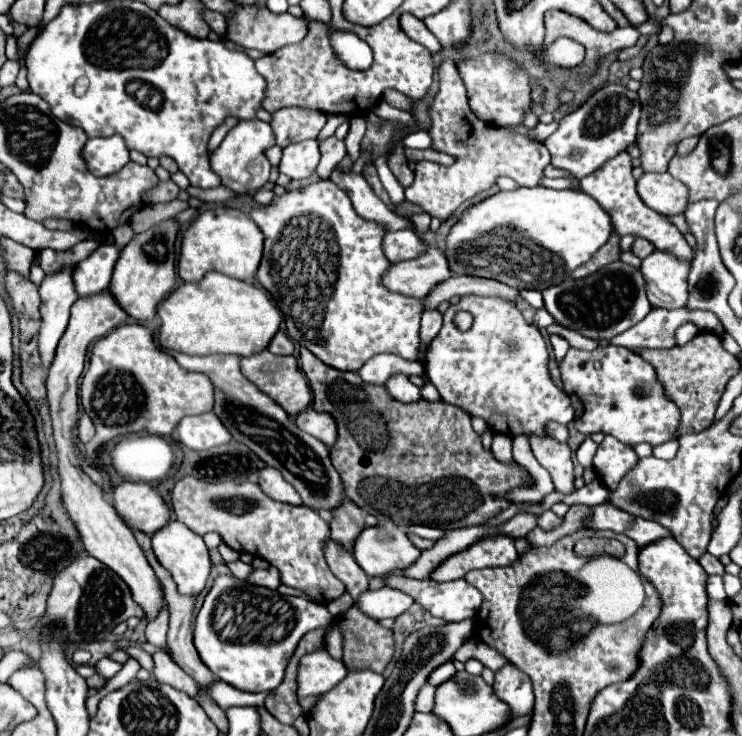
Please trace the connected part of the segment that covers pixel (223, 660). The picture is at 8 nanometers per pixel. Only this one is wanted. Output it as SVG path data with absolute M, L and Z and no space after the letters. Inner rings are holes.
M218 576L196 616L194 646L220 680L244 692L270 692L284 680L288 660L300 638L312 628L324 628L330 622L332 616L322 604L256 588L234 576ZM270 628L278 628L278 642Z

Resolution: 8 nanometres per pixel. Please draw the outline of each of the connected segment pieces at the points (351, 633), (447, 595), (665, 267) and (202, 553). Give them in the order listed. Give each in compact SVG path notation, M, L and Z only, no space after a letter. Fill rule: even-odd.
M356 606L350 608L342 618L340 626L344 632L344 658L342 662L346 664L348 670L372 670L382 674L384 668L388 666L392 654L394 654L394 638L388 628L382 628L376 620L360 612Z
M386 576L384 584L390 588L398 588L414 598L414 602L422 604L428 612L432 612L436 618L442 618L444 622L460 622L464 618L472 618L478 614L482 606L482 594L478 588L468 584L466 580L456 582L436 582L436 580L406 580L404 576Z
M654 250L642 258L642 276L646 280L646 296L652 306L676 310L688 300L686 280L690 274L690 260L680 260L672 252Z
M174 520L152 536L152 548L160 564L172 572L172 578L176 578L180 592L200 594L204 590L206 580L210 576L210 554L202 536L198 536L196 532L192 532L188 526L180 524L178 520Z

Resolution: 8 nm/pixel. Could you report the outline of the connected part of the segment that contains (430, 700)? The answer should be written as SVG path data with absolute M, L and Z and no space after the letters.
M424 684L424 688L420 688L418 692L418 700L416 700L416 710L418 712L430 712L434 706L434 692L436 688L432 688L430 684Z

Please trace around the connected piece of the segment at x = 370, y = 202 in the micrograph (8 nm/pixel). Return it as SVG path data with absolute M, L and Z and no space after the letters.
M334 168L330 180L334 184L338 184L352 200L356 212L360 216L364 216L366 220L376 220L376 222L382 222L386 224L389 232L402 230L402 226L407 229L411 229L411 224L406 218L390 212L384 202L372 192L372 188L366 184L364 176L362 174L354 174L352 170L344 172L342 168Z

